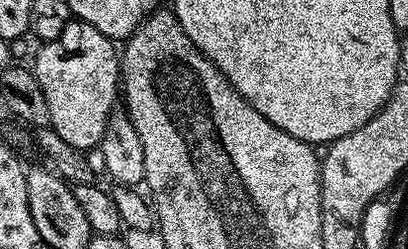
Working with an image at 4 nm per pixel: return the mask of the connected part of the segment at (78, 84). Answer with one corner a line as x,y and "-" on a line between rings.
73,21
54,41
44,43
36,55
36,80
46,93
52,130
73,147
85,153
99,148
100,139
118,103
120,56
117,44
89,23

